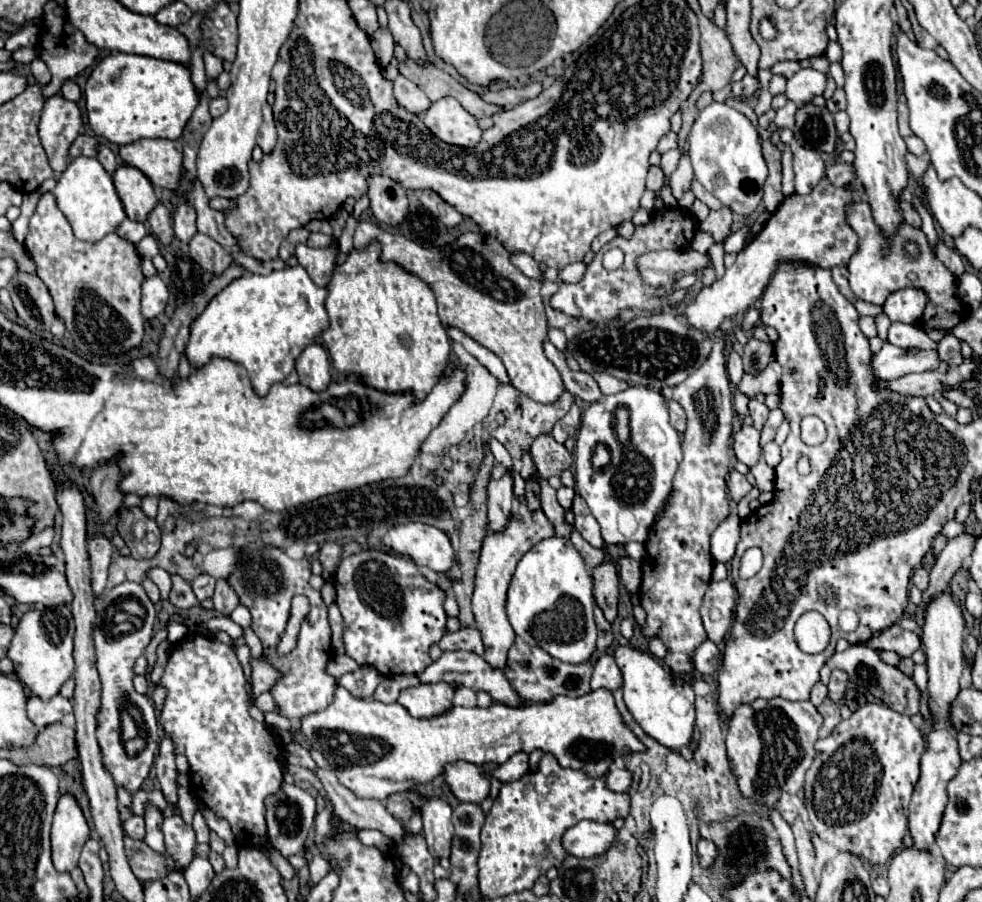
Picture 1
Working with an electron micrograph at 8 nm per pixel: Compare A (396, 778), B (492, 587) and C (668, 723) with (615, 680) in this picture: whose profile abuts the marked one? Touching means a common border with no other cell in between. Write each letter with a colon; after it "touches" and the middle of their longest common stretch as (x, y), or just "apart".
A: touches (602, 687)
B: apart
C: touches (619, 668)

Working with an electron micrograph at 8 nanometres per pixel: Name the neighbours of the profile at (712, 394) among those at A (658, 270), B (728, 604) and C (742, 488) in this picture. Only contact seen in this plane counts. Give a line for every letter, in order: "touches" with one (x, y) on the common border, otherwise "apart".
A: apart
B: touches (699, 611)
C: touches (726, 483)

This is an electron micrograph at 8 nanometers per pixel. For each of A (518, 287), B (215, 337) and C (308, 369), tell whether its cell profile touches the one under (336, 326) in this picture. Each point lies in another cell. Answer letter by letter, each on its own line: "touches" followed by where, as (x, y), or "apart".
A: touches (407, 273)
B: touches (326, 312)
C: touches (328, 353)

